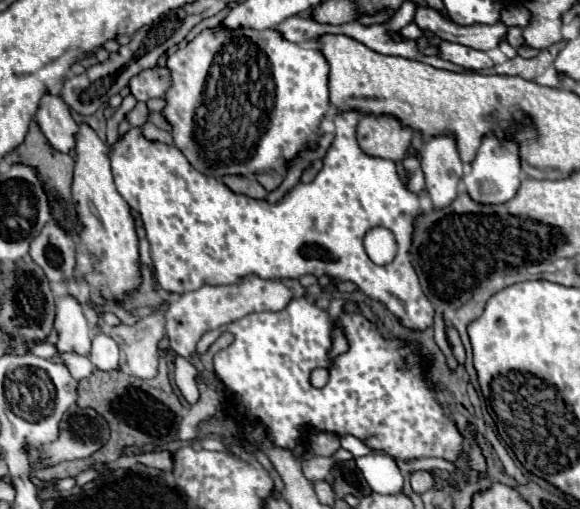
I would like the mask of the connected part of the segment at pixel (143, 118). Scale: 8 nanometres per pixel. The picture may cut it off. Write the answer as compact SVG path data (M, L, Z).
M138 103L138 105L126 115L126 121L128 121L130 125L144 125L144 123L148 121L148 115L150 115L148 105L146 105L146 103Z

